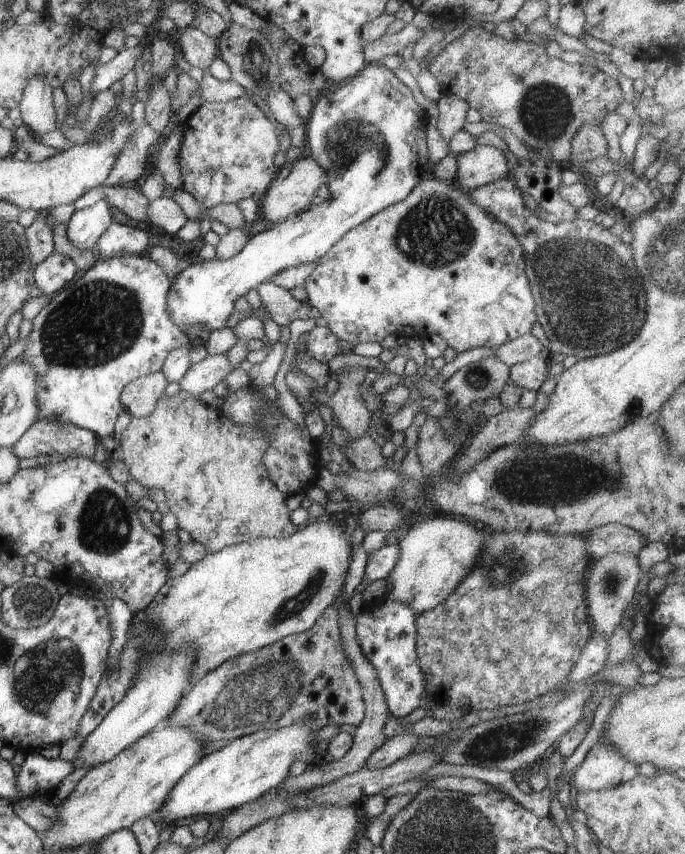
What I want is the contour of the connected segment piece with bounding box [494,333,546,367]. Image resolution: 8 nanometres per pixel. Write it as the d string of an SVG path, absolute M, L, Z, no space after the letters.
M531 333L520 336L495 349L496 358L500 358L508 367L520 362L526 362L534 356L545 355L545 347L542 346L538 338Z

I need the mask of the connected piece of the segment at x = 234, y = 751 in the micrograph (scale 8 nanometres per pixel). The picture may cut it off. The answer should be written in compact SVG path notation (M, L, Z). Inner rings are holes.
M292 723L280 730L264 729L231 740L217 750L208 751L170 789L163 805L155 814L157 822L167 826L176 820L192 816L227 814L247 802L256 800L267 792L278 789L288 777L295 760L308 764L321 757L312 748L311 739L317 733L306 730L306 723Z

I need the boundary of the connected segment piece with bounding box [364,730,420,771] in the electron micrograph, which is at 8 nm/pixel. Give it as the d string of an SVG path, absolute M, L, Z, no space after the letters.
M406 730L403 735L389 738L368 757L364 768L377 771L394 764L398 759L407 757L413 752L419 738L420 736L413 735L410 730Z

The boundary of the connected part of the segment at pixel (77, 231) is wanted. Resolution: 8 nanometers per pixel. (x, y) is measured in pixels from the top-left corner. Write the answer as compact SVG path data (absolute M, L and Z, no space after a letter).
M106 199L77 211L68 220L67 240L76 248L91 250L98 238L113 224L110 205Z

